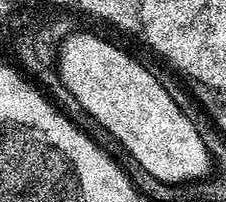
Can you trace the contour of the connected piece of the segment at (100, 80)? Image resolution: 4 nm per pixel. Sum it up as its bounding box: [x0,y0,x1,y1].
[55,30,209,186]

